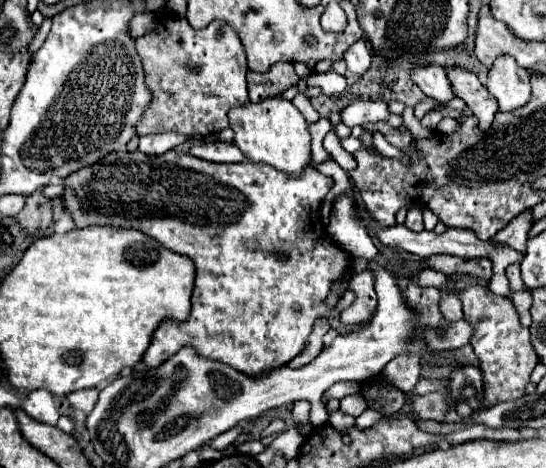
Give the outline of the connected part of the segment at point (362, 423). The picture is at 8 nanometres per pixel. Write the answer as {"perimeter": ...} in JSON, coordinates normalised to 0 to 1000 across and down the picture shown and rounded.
{"perimeter":[[[670,874],[659,891],[652,891],[652,908],[659,912],[659,917],[678,917],[685,904],[692,904],[700,895],[700,887],[692,882],[692,878],[685,878],[685,874]]]}

